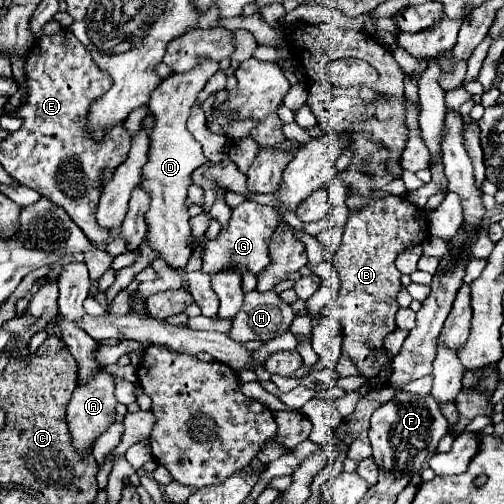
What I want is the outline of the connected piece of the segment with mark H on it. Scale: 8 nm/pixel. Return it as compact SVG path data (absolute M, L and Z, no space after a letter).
M275 291L245 293L243 307L231 321L229 337L233 341L269 341L289 331L295 313Z

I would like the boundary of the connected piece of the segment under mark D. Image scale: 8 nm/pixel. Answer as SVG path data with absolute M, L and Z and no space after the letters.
M205 61L187 73L173 73L163 79L159 87L151 93L149 111L155 115L157 127L153 129L147 163L141 173L141 185L151 193L151 205L145 215L147 233L145 241L149 247L175 271L183 271L187 259L191 255L191 231L189 231L189 215L185 207L187 187L191 185L191 173L205 163L205 155L199 153L199 143L187 131L187 117L195 103L197 93L205 87L205 83L217 73L217 61Z

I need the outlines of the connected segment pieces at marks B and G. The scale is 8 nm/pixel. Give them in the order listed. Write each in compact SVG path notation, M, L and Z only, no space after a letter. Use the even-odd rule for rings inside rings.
M387 195L383 199L373 199L365 209L349 215L341 249L333 255L341 287L337 299L325 305L323 313L337 319L343 331L343 353L347 353L357 363L359 373L367 377L379 375L381 367L387 363L381 339L397 327L395 313L399 303L395 295L401 289L401 273L395 267L395 257L407 247L421 243L427 235L425 213L405 197Z
M245 201L239 207L233 209L231 223L227 231L221 231L215 241L205 239L205 255L203 255L203 271L205 273L217 273L221 269L233 267L237 271L241 269L251 269L255 275L263 271L263 267L269 265L269 241L271 241L271 231L277 227L277 213L273 207L259 205L253 201Z

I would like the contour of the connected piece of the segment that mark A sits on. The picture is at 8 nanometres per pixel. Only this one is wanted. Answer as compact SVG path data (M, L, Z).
M101 367L85 385L79 383L77 389L73 391L73 397L67 407L67 423L69 423L69 431L73 437L73 445L81 455L85 455L87 449L97 441L97 437L107 429L107 425L113 423L115 405L117 405L113 389L115 389L113 375Z

